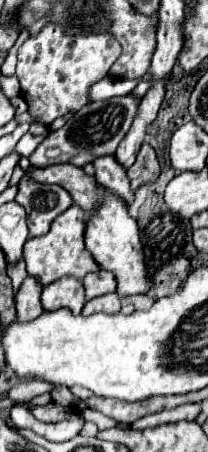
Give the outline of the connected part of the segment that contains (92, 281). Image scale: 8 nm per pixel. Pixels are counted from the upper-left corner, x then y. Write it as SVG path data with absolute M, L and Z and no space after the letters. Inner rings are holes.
M100 270L96 274L86 274L82 282L86 288L88 300L92 300L96 296L104 296L108 292L116 292L116 278L108 270Z

